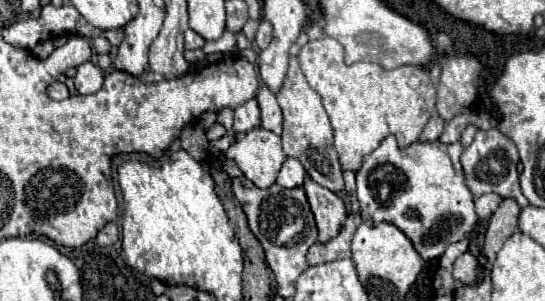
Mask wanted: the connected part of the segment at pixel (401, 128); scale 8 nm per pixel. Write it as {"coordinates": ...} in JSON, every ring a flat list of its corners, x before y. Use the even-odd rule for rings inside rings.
{"coordinates":[[327,35,301,47,299,63,307,83,323,99,343,171,357,173,363,157,369,155,369,151,375,151,389,135,397,139,399,147,415,143,429,117,435,113,435,85,429,81,429,73,423,67,405,65,385,71,375,63,347,65,343,45]]}

